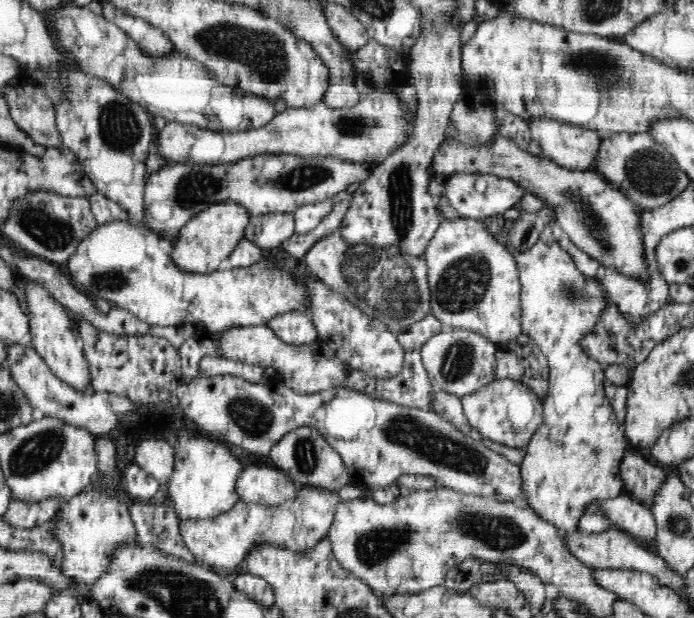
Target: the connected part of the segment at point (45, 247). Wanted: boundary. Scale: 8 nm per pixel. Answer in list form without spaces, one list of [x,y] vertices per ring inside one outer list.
[[[34,192],[18,198],[12,204],[2,228],[6,236],[10,236],[14,243],[19,244],[19,248],[24,248],[29,254],[39,256],[51,263],[62,265],[73,256],[80,241],[98,225],[89,200],[50,192]]]

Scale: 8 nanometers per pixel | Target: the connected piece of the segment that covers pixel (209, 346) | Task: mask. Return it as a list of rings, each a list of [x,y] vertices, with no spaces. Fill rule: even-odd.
[[[200,328],[194,338],[185,340],[179,348],[180,369],[184,376],[198,378],[200,371],[200,360],[206,356],[218,356],[224,358],[224,353],[218,347],[220,339],[214,337],[206,328]]]

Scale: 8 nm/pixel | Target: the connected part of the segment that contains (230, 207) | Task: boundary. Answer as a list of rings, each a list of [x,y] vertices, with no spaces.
[[[231,202],[213,205],[193,216],[177,232],[170,253],[172,263],[179,271],[189,275],[210,275],[218,271],[220,262],[229,258],[230,253],[238,246],[238,241],[245,238],[249,220],[247,211]]]

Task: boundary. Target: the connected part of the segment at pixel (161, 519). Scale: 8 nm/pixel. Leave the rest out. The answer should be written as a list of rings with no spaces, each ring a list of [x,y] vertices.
[[[131,499],[129,515],[136,529],[138,542],[154,545],[162,552],[196,563],[179,534],[179,520],[172,504],[166,502],[155,505],[148,501]]]

